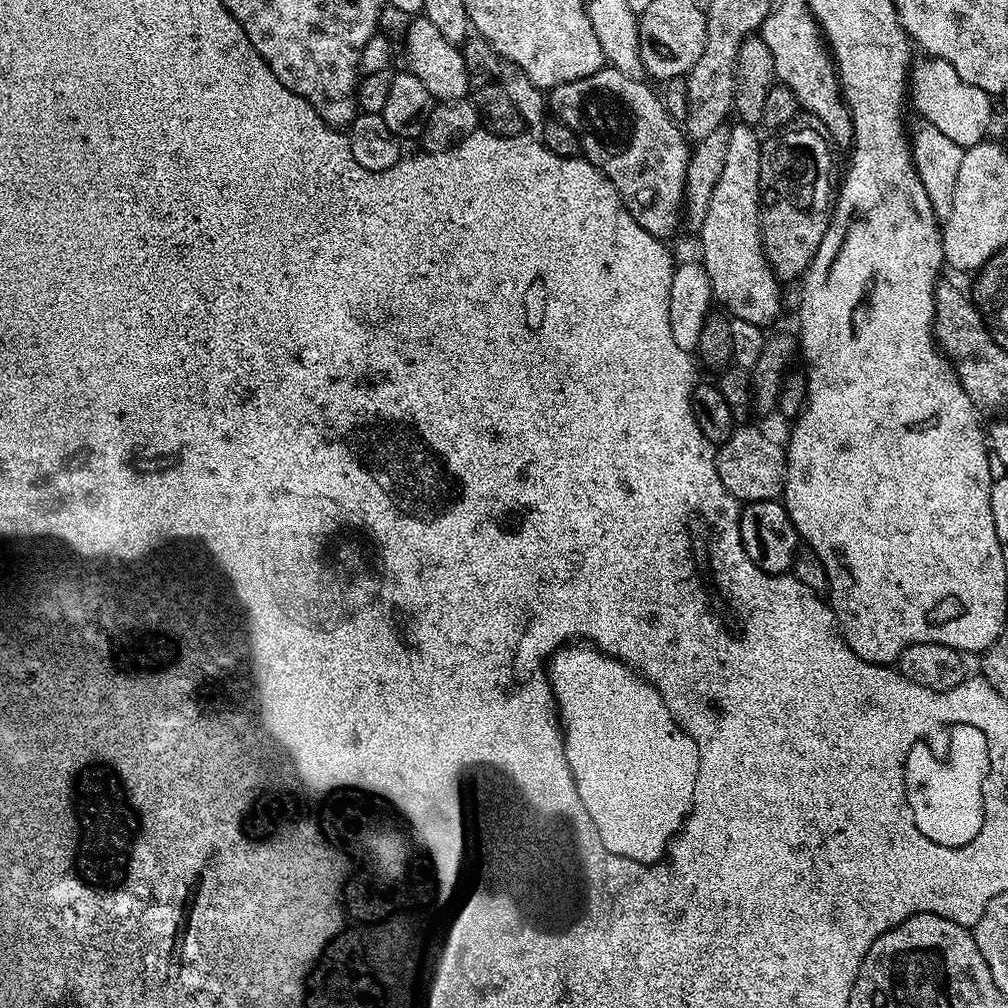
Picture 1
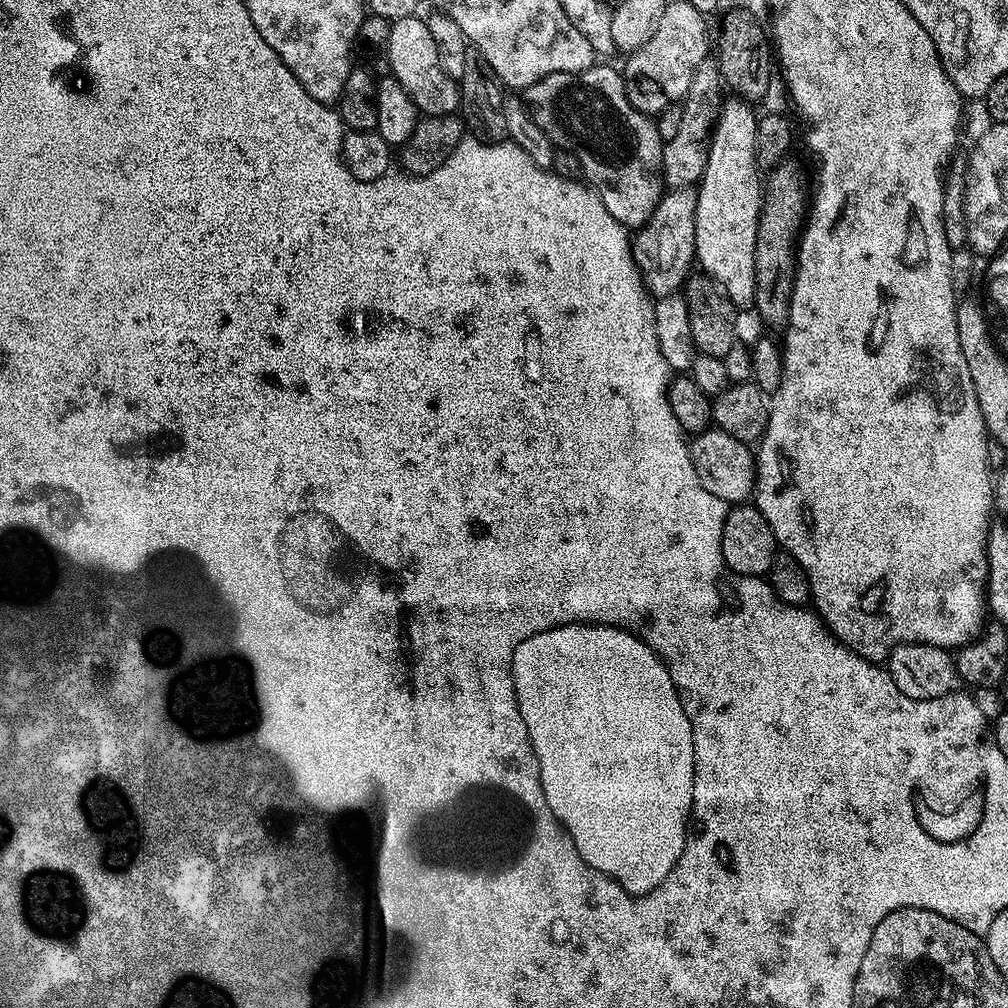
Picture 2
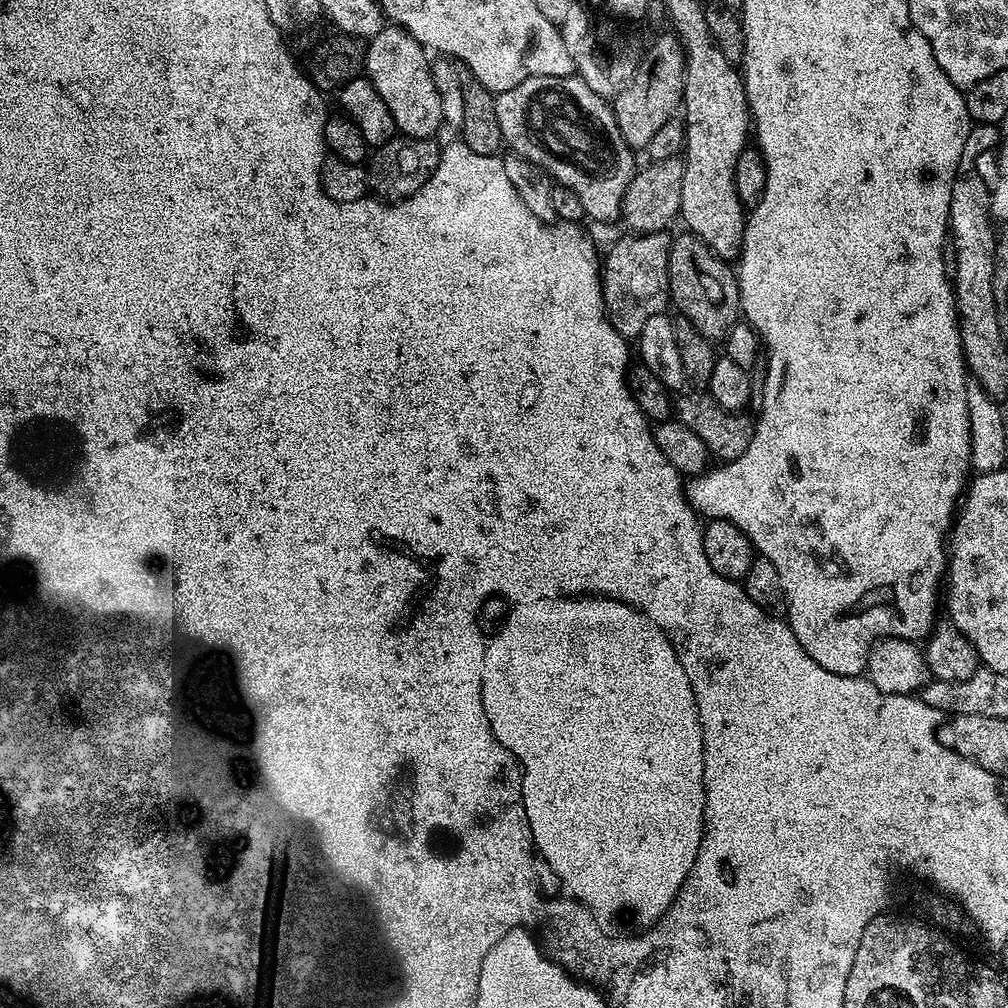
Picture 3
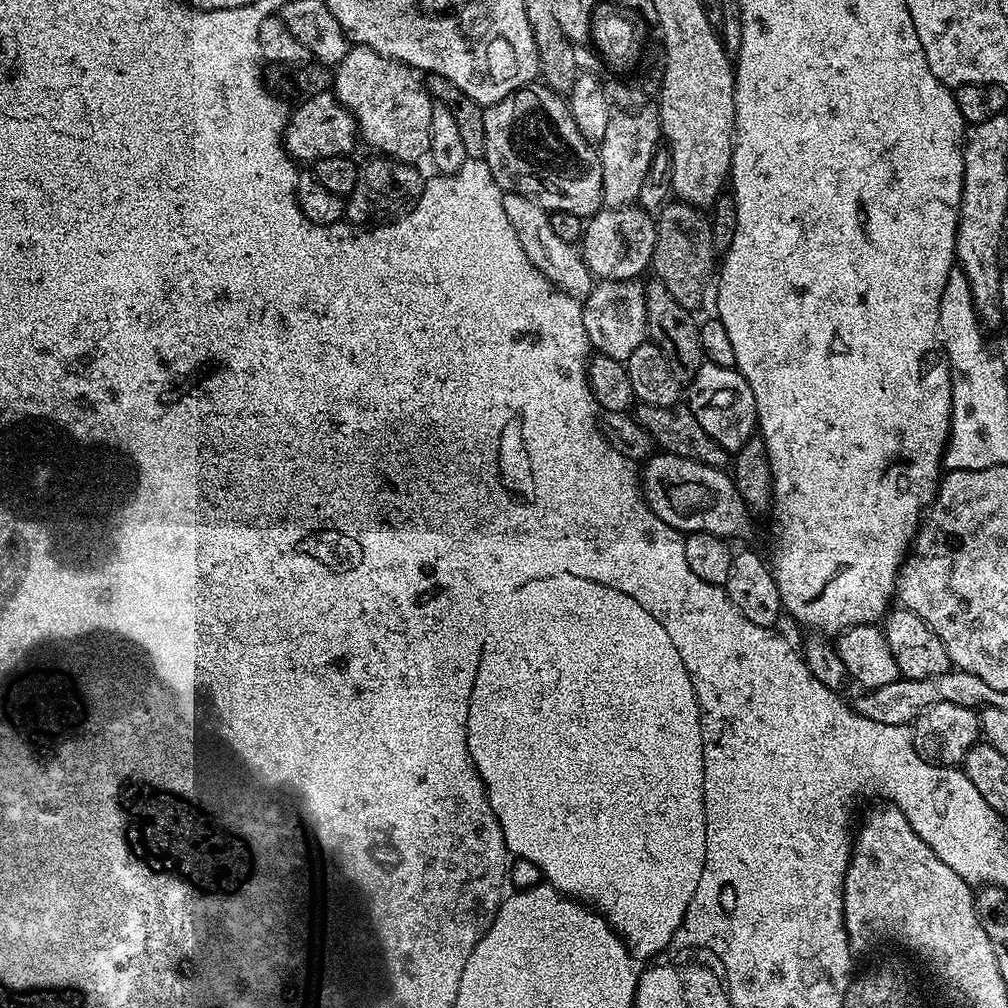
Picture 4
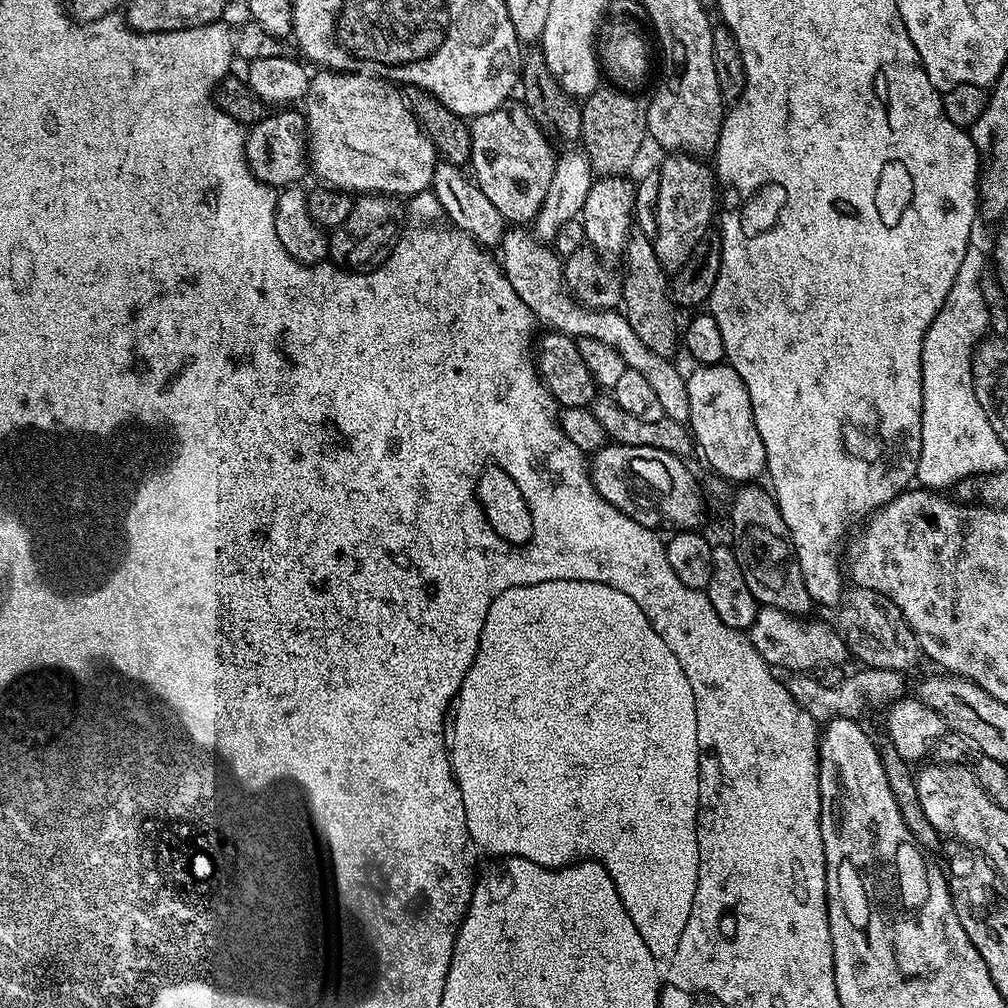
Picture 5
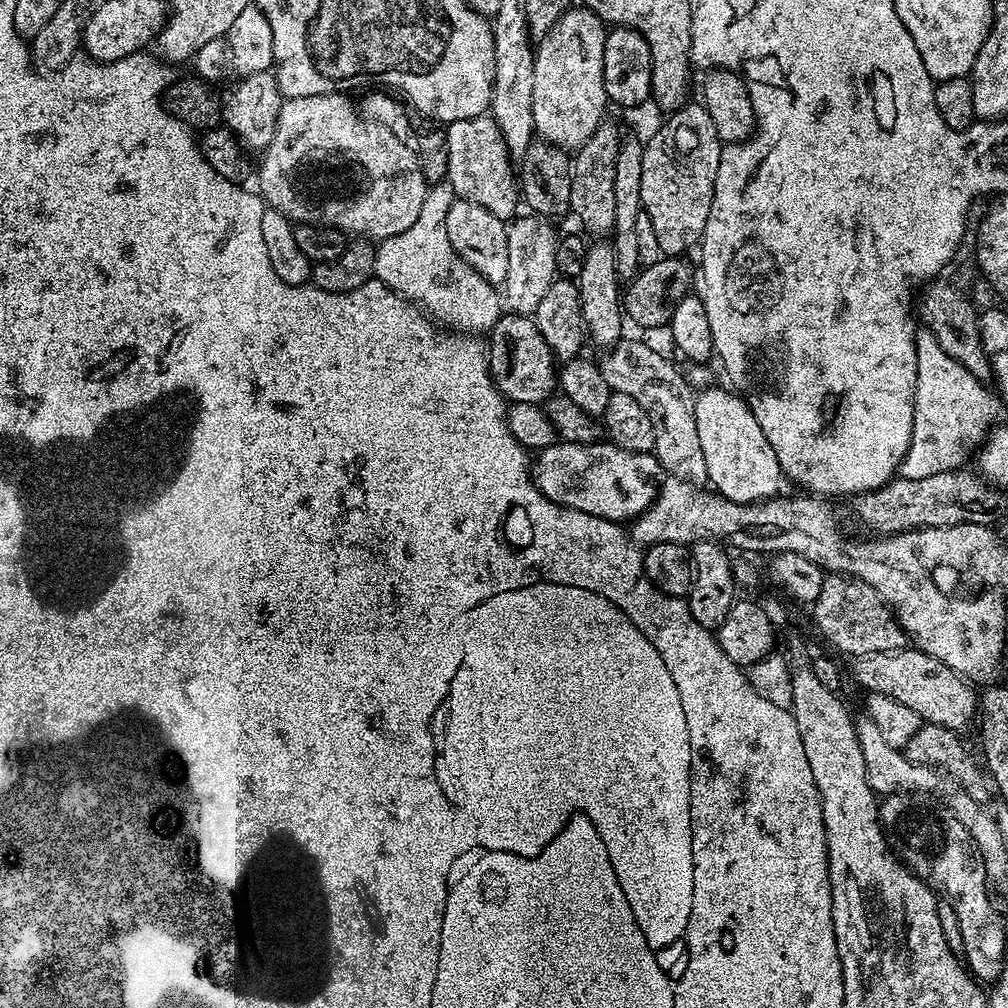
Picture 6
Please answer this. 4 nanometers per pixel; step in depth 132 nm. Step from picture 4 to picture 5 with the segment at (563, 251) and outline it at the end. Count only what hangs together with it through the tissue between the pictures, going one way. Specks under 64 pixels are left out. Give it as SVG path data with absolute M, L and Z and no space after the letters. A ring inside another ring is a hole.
M512 226L505 229L500 243L501 268L507 276L510 286L522 302L529 306L537 319L546 322L553 331L566 333L567 336L604 338L604 316L610 316L613 309L587 309L573 300L571 293L565 291L563 278L563 261L555 249L537 239L525 227Z

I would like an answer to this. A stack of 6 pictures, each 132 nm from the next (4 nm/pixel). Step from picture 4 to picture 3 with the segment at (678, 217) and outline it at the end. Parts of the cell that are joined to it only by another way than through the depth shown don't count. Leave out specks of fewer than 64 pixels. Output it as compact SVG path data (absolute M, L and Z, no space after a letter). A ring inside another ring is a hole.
M683 234L671 241L668 250L668 295L673 305L680 307L679 315L696 327L707 340L723 341L730 329L741 319L740 282L733 265L713 252L711 246L697 236Z

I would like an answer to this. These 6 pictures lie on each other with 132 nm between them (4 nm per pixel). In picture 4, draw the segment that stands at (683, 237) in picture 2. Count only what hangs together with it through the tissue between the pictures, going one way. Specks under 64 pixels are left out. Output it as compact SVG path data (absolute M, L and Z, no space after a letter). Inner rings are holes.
M639 279L632 280L600 280L593 287L587 299L583 301L582 322L586 326L588 343L599 355L609 356L615 360L626 362L640 344L648 340L648 323L646 322L645 285Z

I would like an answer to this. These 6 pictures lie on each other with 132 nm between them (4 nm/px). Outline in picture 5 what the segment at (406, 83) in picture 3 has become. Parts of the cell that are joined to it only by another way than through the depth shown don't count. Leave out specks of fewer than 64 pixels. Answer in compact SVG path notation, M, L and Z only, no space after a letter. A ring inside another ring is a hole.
M320 70L317 73L317 76L315 73L309 79L308 95L302 101L308 134L306 151L310 161L310 172L320 179L317 181L321 185L335 188L338 192L383 192L385 196L397 198L409 198L420 191L428 190L432 153L436 148L420 127L412 109L408 107L401 89L381 76L371 76L365 72Z

